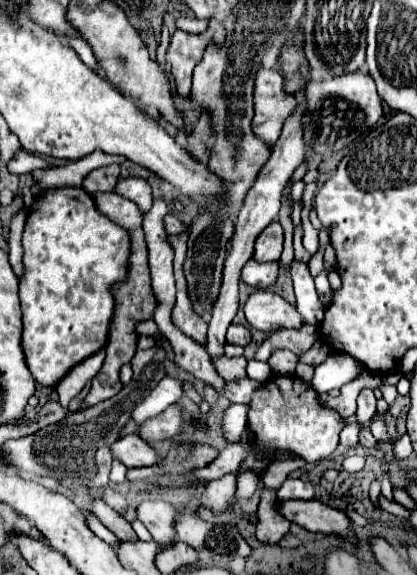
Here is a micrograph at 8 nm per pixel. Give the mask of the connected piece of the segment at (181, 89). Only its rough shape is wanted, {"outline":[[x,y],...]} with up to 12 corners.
{"outline":[[212,18],[202,34],[176,30],[168,48],[176,94],[190,98],[192,70],[204,50],[226,40]]}

